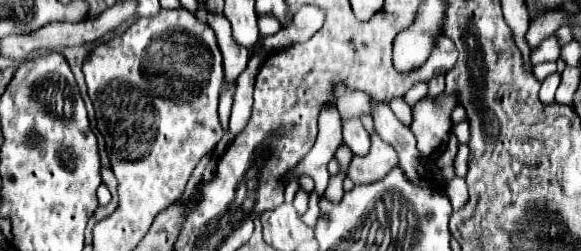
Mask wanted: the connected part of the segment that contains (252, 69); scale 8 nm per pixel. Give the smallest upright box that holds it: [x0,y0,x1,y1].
[229,47,265,135]

